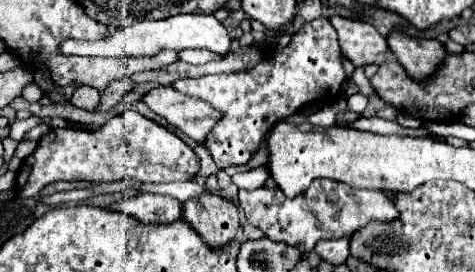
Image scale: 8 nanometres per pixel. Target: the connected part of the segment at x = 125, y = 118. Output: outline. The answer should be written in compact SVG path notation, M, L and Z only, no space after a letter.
M124 111L112 117L100 131L52 129L38 141L38 149L22 161L16 181L18 197L34 197L38 191L56 181L138 181L168 183L190 181L200 169L196 153L172 131L142 117L136 111Z

